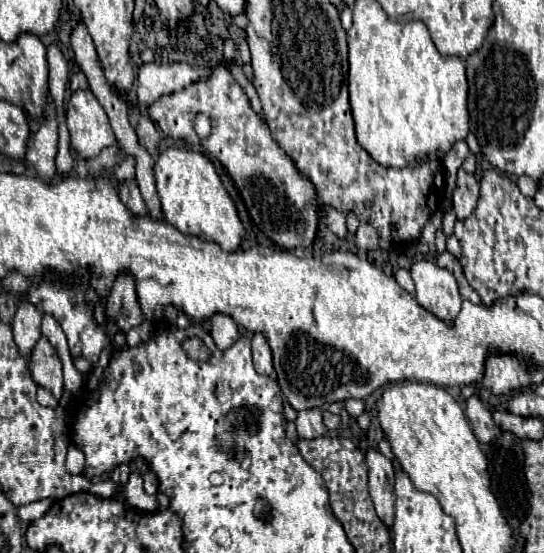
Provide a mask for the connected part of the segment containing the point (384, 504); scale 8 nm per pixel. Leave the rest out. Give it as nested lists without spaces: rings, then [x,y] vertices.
[[[368,448],[366,452],[366,464],[368,464],[368,492],[374,502],[378,518],[384,522],[386,528],[392,528],[392,516],[394,516],[394,468],[388,458],[384,458],[378,450]]]

